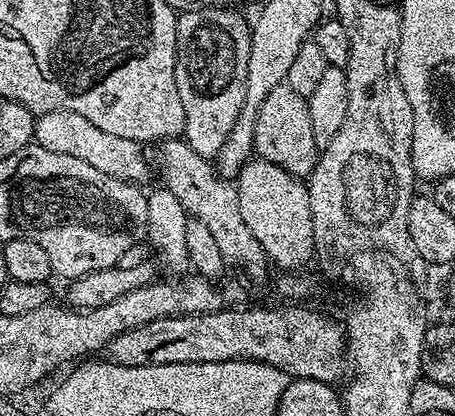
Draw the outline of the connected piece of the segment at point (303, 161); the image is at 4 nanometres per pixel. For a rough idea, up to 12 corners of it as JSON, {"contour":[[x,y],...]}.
{"contour":[[284,84],[255,120],[260,161],[296,178],[317,167],[307,99]]}

